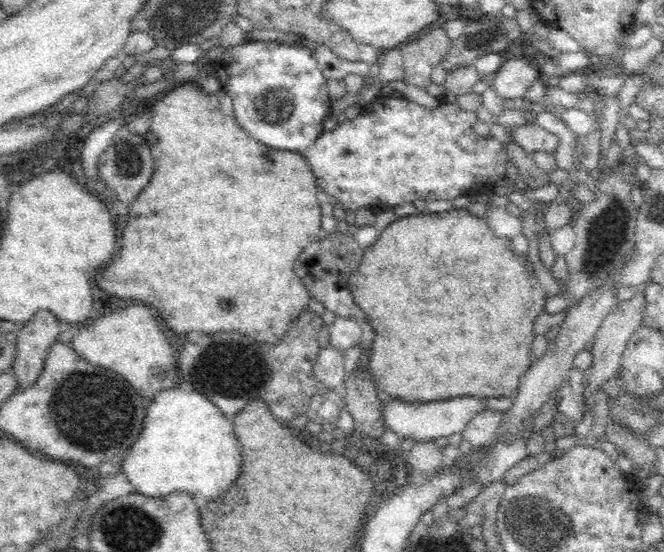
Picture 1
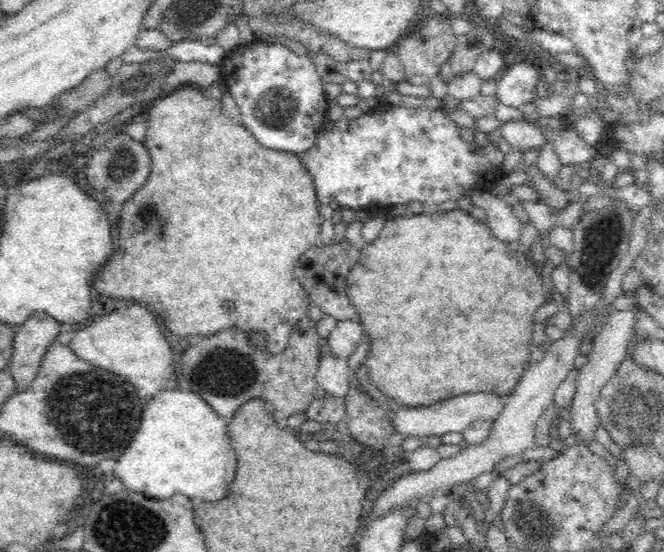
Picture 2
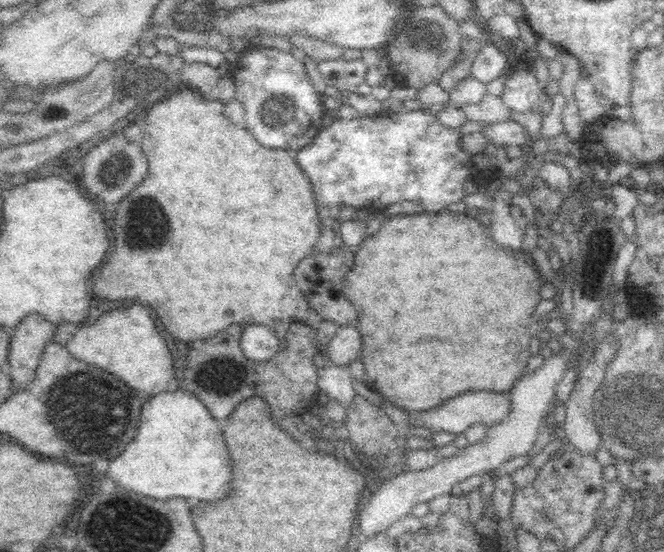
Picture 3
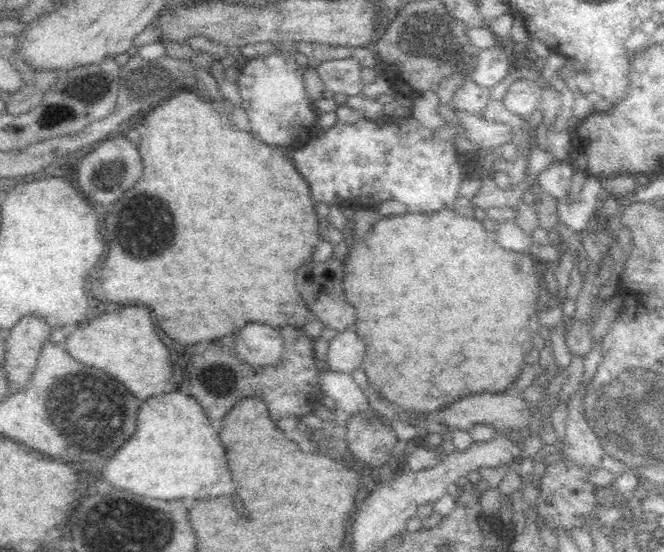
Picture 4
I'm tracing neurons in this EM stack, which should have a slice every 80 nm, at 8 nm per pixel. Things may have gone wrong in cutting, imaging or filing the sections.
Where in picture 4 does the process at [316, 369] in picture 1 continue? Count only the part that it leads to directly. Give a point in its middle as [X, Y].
[337, 387]

